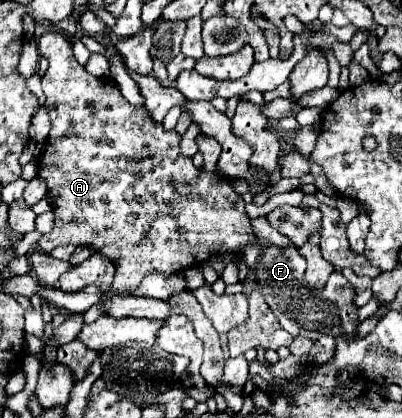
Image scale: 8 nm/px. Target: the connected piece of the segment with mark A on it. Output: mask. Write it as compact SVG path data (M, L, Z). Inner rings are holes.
M47 32L39 38L39 54L43 58L49 60L49 68L47 72L43 74L41 78L41 86L43 86L43 92L45 92L45 108L49 112L49 118L51 118L51 132L49 132L49 138L45 142L45 150L43 154L39 156L37 164L39 164L39 176L45 178L47 182L47 188L49 188L49 200L51 200L51 206L53 206L53 212L55 212L55 228L45 234L41 240L39 240L39 250L49 254L53 248L57 246L69 246L69 244L75 244L75 246L91 246L95 248L99 254L107 256L115 268L117 268L117 274L115 274L115 284L113 284L113 290L117 292L131 292L139 282L141 278L151 272L151 270L159 270L163 274L171 274L171 272L183 272L185 268L191 268L191 266L199 266L203 264L205 260L209 260L211 256L217 256L217 254L223 254L223 252L237 252L241 250L249 240L253 240L253 228L251 228L251 218L245 210L245 202L243 198L233 190L233 182L225 176L225 174L217 174L217 172L207 172L205 168L197 168L191 158L187 156L181 156L179 154L179 140L181 136L177 132L165 132L161 124L157 124L143 106L131 106L119 92L119 86L115 82L111 82L109 78L97 78L93 74L89 74L85 70L85 66L81 66L75 56L73 56L73 48L71 48L71 40L67 36L63 36L61 32Z

